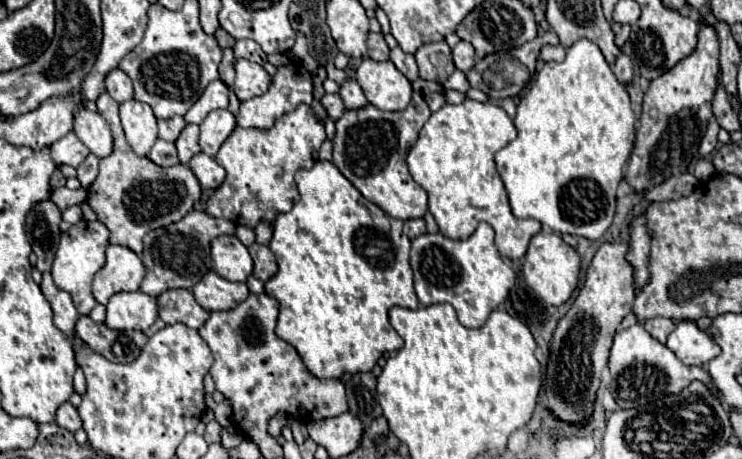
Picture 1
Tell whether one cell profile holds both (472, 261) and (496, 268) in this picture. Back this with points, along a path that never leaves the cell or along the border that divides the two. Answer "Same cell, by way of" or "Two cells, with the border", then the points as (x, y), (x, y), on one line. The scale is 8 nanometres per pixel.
Same cell, by way of (485, 266)

